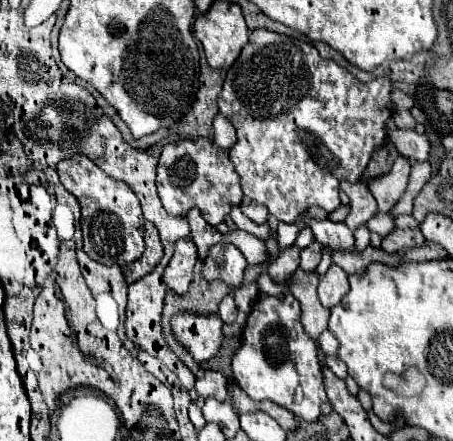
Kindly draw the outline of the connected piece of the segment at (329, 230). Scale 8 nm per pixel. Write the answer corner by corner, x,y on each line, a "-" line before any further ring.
310,219
308,225
310,225
314,237
318,239
318,243
328,245
334,251
354,251
354,235
344,223
336,223
330,219
326,219
326,221

